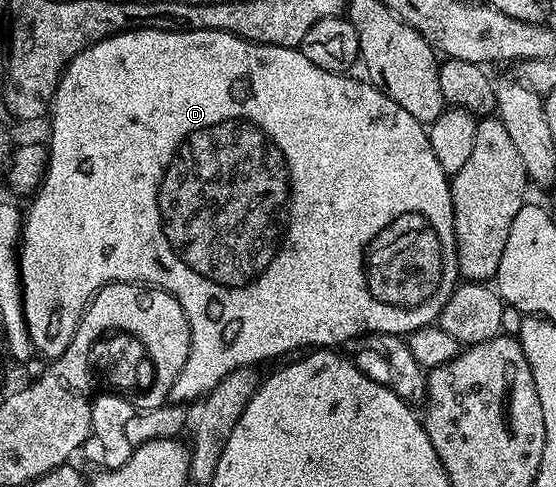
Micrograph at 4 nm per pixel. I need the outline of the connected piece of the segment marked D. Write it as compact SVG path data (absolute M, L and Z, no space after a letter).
M123 30L119 34L109 36L105 40L95 42L89 48L85 48L73 61L63 69L59 77L59 83L55 89L55 99L51 101L49 111L49 123L51 122L51 142L47 152L47 171L42 184L30 199L31 207L25 210L23 219L23 233L21 245L17 250L17 265L19 267L18 285L23 288L23 311L25 312L25 324L29 328L29 340L36 355L44 354L47 360L54 360L69 348L71 337L75 329L79 327L79 321L83 318L83 311L91 303L91 295L97 293L103 286L111 282L137 282L154 286L165 292L169 292L181 304L185 316L189 320L191 329L191 347L189 356L171 385L170 401L175 404L191 404L202 399L229 372L233 372L242 366L258 367L259 362L267 362L270 358L279 358L290 350L302 351L304 348L339 348L342 342L350 338L358 339L360 336L373 334L397 334L406 336L417 328L438 323L441 308L445 308L445 300L453 293L456 286L460 285L459 257L455 247L455 217L453 216L453 200L451 199L451 184L449 175L443 171L441 164L437 164L437 156L433 156L431 142L427 138L427 130L424 123L419 122L401 104L393 104L389 96L382 94L375 86L366 80L358 82L355 78L347 78L346 73L334 74L325 68L317 68L313 60L304 56L302 49L293 46L267 46L264 42L247 42L236 34L221 32L220 30L160 30L158 32L144 33L141 30Z

